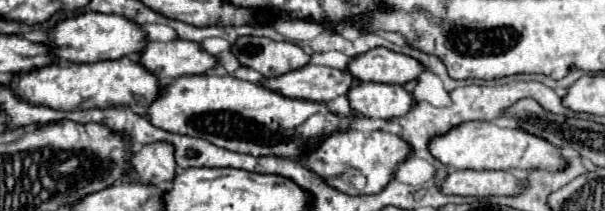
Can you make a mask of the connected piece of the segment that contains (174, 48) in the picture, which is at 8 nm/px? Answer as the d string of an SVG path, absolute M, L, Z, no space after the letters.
M184 39L170 43L150 41L140 61L148 71L158 75L162 83L170 83L184 75L204 75L218 65L218 59L204 51L200 43Z

